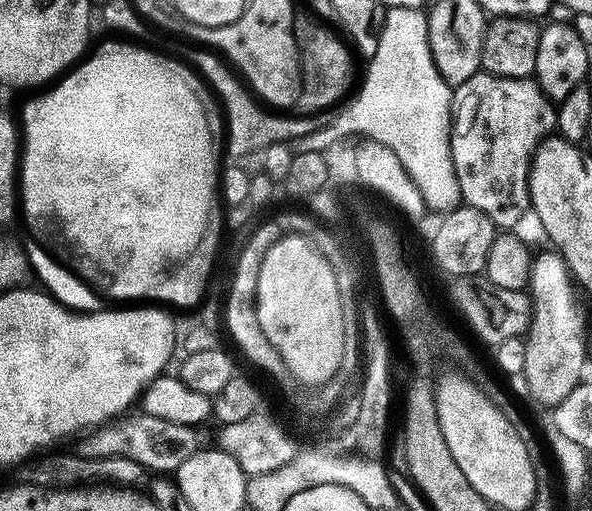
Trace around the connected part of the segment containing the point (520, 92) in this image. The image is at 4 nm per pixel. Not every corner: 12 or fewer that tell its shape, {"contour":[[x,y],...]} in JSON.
{"contour":[[536,79],[452,89],[461,200],[513,230],[533,149],[557,127]]}

